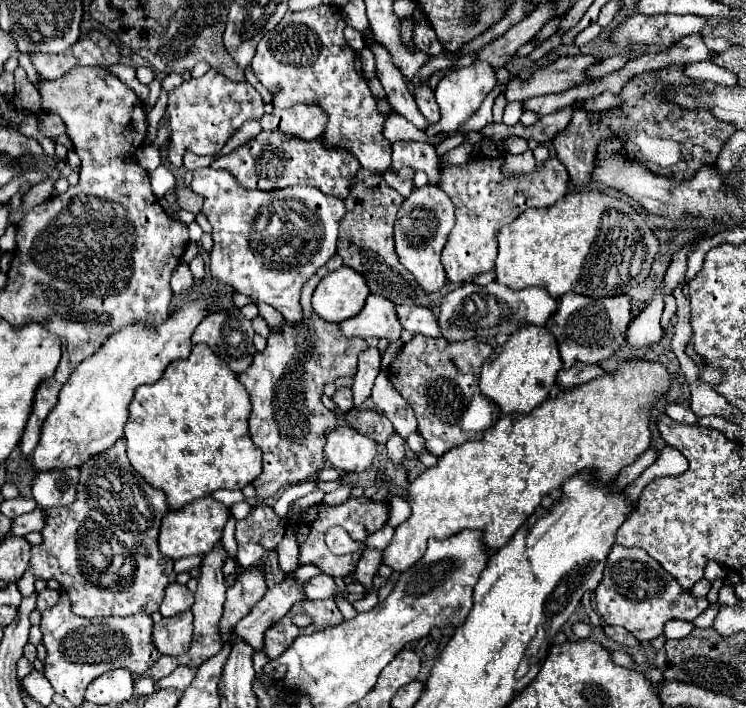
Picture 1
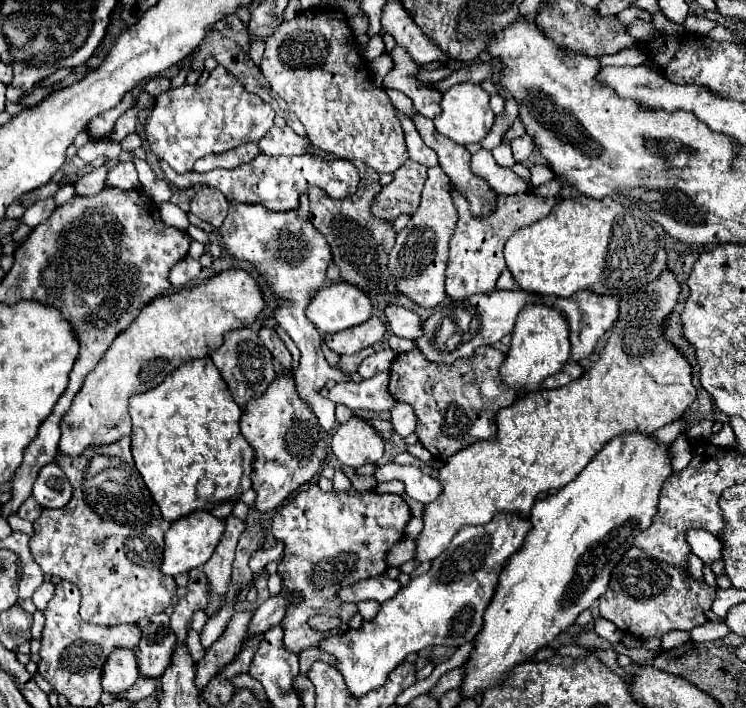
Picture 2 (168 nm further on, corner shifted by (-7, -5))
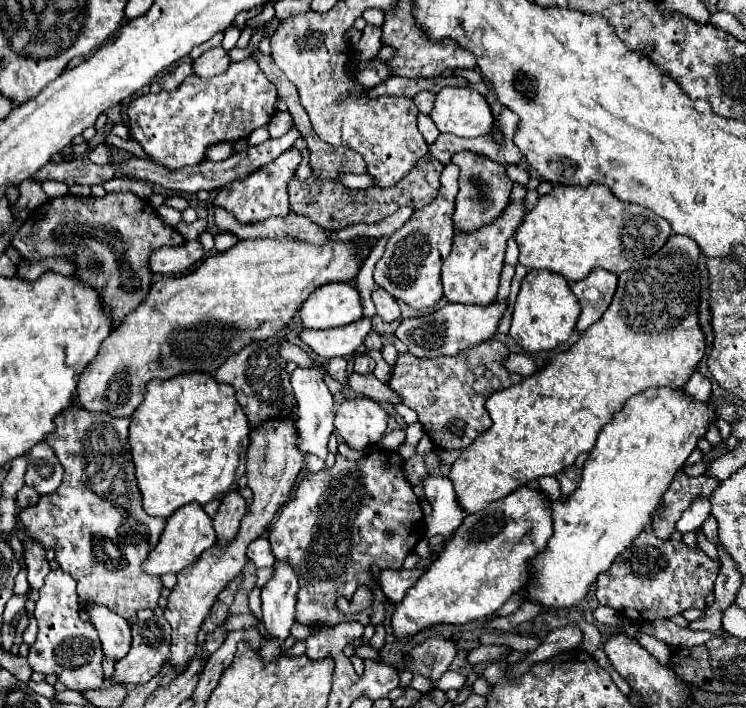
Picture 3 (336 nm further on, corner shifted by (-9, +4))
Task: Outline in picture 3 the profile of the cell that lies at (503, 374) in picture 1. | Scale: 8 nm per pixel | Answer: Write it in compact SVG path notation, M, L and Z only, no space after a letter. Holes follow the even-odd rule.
M528 270L516 298L510 336L528 352L552 350L570 338L578 316L580 302L572 294L566 278L554 274L552 270Z

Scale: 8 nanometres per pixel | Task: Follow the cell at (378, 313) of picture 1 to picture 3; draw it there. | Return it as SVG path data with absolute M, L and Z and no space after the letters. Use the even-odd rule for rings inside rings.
M362 318L348 326L334 330L302 330L300 340L318 356L318 358L334 358L352 354L370 332L370 320Z

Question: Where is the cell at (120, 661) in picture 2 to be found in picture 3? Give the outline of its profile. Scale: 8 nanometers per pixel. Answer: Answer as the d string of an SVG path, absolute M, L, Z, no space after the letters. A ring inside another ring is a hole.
M88 602L84 606L84 612L90 616L90 624L96 628L104 654L112 660L122 658L126 650L130 650L130 626L128 622L108 610L106 606L98 606Z

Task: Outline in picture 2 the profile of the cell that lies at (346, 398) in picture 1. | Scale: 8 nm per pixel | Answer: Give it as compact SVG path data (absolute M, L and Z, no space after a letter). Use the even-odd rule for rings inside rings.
M388 371L374 375L372 379L362 379L360 383L336 383L328 391L330 401L336 405L346 405L352 411L390 411L394 407L394 397L388 393Z

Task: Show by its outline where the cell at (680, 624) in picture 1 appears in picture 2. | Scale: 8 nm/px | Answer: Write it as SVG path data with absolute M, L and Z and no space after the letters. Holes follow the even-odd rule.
M708 621L708 623L700 625L700 627L694 627L690 631L690 639L697 643L702 643L712 641L712 639L720 639L720 637L724 637L728 633L730 631L728 631L728 627L724 623L712 623L712 621Z

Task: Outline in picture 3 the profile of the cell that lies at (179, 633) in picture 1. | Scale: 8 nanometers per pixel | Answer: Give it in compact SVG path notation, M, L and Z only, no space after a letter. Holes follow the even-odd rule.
M150 618L150 620L138 620L132 628L132 644L128 654L122 660L116 660L114 664L114 674L112 682L114 684L126 684L126 686L136 686L136 684L146 684L150 678L154 678L162 664L168 660L168 648L170 648L170 624L166 618Z

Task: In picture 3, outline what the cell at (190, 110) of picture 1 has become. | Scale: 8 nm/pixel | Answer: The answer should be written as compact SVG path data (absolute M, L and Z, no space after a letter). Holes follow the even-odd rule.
M256 58L232 62L228 72L212 78L188 76L176 90L144 94L128 106L128 134L142 146L148 160L178 170L204 160L206 148L220 142L248 138L252 130L270 122L276 112L276 86L264 76Z

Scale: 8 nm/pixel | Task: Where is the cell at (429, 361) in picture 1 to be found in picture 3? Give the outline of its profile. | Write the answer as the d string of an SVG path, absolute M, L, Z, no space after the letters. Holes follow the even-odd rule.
M484 340L456 356L416 358L412 354L400 354L392 370L390 388L404 398L406 406L418 412L418 420L434 446L442 450L466 448L478 434L492 426L484 408L486 398L494 390L504 390L522 380L522 376L502 370L502 354L508 354L508 348L496 340Z

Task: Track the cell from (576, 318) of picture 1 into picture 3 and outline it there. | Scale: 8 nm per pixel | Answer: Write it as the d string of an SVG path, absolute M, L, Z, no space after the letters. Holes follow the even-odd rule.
M594 268L588 274L588 278L584 278L582 282L574 282L570 286L581 306L580 318L576 324L580 332L584 332L590 324L598 322L598 318L604 314L616 292L616 282L616 274L610 274L604 268Z

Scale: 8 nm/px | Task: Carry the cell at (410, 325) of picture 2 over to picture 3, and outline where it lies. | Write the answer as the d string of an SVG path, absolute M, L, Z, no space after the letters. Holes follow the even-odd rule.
M376 288L372 292L372 300L376 304L376 314L384 320L384 322L394 322L396 318L400 318L400 308L398 302L382 288Z

